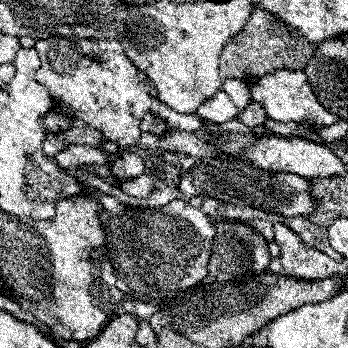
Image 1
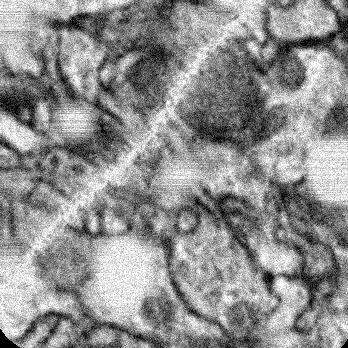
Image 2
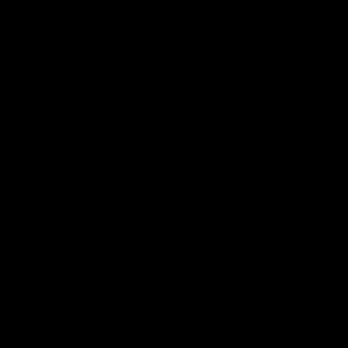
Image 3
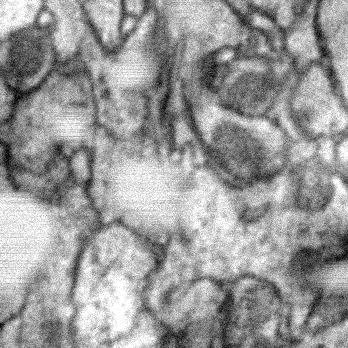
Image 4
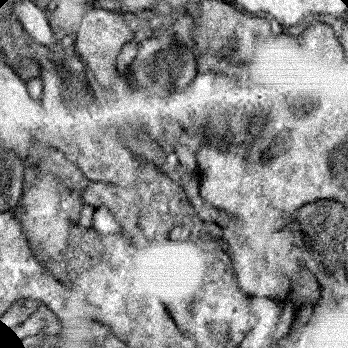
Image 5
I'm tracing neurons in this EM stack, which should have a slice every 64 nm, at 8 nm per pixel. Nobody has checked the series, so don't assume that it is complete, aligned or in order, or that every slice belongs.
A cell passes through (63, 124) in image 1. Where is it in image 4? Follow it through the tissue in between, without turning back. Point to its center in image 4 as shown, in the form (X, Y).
(285, 227)

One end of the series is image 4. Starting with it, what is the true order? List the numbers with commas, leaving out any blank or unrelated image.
4, 5, 2, 1

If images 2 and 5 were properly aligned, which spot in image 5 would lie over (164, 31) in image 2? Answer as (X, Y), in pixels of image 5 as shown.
(185, 25)

